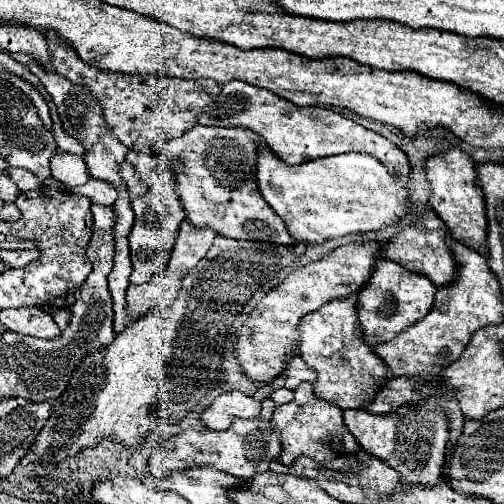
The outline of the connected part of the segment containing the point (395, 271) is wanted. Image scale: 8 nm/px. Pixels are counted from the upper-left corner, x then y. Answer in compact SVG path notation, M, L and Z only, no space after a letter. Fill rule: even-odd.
M379 258L369 284L359 292L357 298L357 322L363 334L361 340L367 346L377 346L399 336L405 328L427 316L433 306L435 290L437 288L433 286L433 282L429 282L425 276L413 274L393 260Z

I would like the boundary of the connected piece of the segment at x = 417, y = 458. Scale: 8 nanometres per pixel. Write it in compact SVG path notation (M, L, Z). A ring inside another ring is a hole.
M433 400L423 406L401 406L401 410L389 416L377 416L367 410L345 410L343 416L345 426L357 438L359 446L385 464L389 462L389 466L401 474L403 486L435 486L439 482L449 442L449 426L445 426L445 414L437 410Z

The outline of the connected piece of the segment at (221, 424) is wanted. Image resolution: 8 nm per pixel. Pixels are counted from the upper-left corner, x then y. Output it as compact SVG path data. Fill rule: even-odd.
M227 392L215 398L215 402L201 414L201 420L211 430L227 430L235 418L259 418L261 402L255 402L243 392Z

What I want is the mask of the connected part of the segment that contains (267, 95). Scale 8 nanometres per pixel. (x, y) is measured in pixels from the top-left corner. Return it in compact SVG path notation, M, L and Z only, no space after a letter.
M231 80L223 86L219 96L197 114L199 126L239 126L253 130L263 138L267 148L281 158L283 162L297 166L315 158L343 154L343 152L365 152L375 156L379 162L389 166L395 174L401 174L407 178L411 174L411 166L407 162L407 156L401 148L397 148L387 138L379 136L377 132L371 132L357 122L329 110L329 108L301 108L293 102L265 90L257 88L239 80Z

